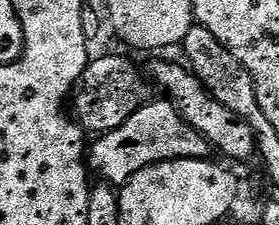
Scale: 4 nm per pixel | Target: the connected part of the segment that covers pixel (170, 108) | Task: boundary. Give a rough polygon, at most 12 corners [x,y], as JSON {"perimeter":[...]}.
{"perimeter":[[159,97],[93,140],[91,172],[112,185],[212,144]]}

